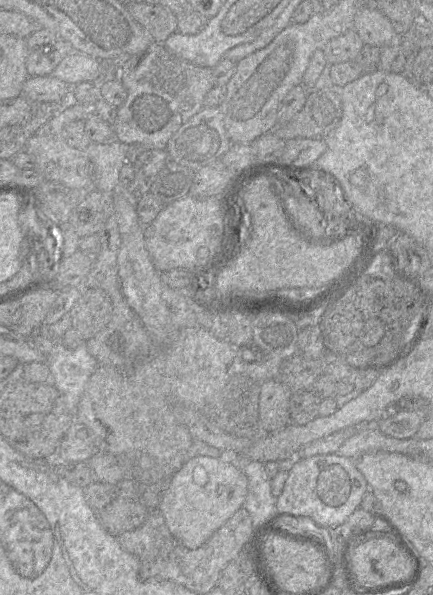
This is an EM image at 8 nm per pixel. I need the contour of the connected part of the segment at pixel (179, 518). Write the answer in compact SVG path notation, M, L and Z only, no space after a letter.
M190 456L167 481L158 509L173 536L189 549L206 543L241 507L248 492L248 479L242 469L228 458Z

